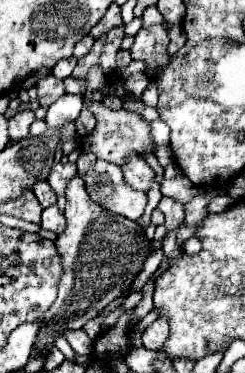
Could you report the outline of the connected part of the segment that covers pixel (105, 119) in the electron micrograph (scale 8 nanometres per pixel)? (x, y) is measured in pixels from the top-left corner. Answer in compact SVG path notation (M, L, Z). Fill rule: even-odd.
M91 103L89 105L91 113L97 119L97 125L91 133L87 133L83 137L83 149L91 151L97 159L115 163L115 165L123 165L127 161L127 157L131 155L147 155L147 153L155 153L157 145L151 139L151 123L143 121L143 117L135 111L127 111L127 109L119 109L113 111L109 107L105 107L103 103Z

